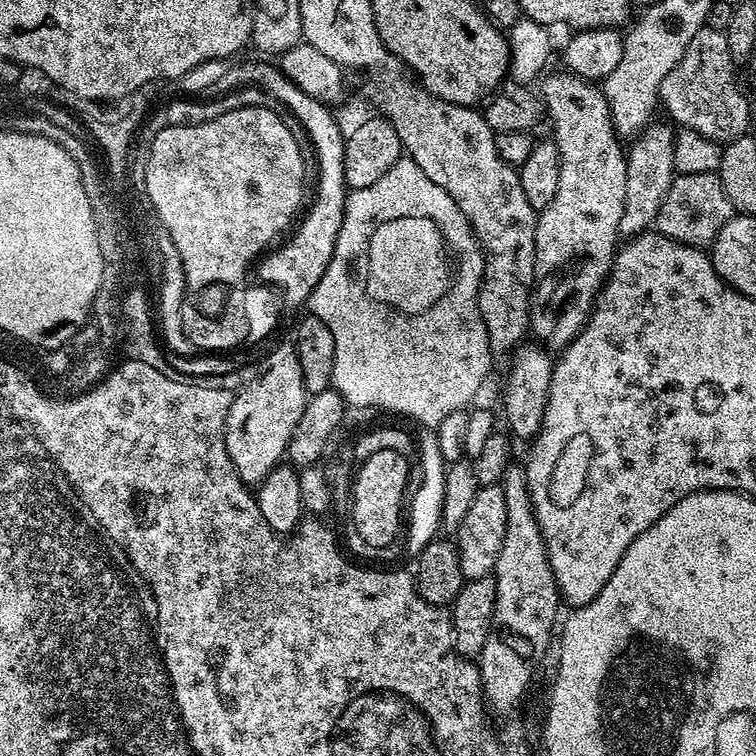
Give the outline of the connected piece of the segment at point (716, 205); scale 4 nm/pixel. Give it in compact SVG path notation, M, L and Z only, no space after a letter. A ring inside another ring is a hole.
M717 173L676 174L673 184L666 192L665 201L658 210L654 228L666 238L677 240L679 244L707 249L716 241L722 226L726 226L726 222L732 219L733 215L732 203L730 198L726 198L726 190Z

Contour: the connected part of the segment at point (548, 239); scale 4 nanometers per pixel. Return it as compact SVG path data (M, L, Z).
M560 70L557 76L545 75L542 80L544 92L542 91L542 103L546 109L547 119L552 119L552 132L554 143L558 150L560 159L560 173L558 174L558 191L554 194L554 202L550 206L539 209L536 217L536 237L534 238L534 278L532 279L532 322L530 332L543 347L549 350L563 350L568 347L570 341L576 337L586 326L586 322L592 317L592 309L596 306L596 297L600 295L605 280L608 279L608 271L612 269L612 258L618 251L616 238L621 235L619 222L623 216L623 207L626 201L626 176L627 176L627 155L625 145L622 146L621 137L618 135L615 126L612 124L611 110L608 108L608 100L603 91L595 83L581 80L579 76L573 76L567 70Z

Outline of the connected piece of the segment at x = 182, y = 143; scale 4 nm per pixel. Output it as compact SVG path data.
M258 104L235 108L194 126L169 124L154 137L145 162L146 193L156 220L181 255L186 288L199 294L213 286L238 283L247 274L248 263L255 261L279 232L287 233L288 223L297 219L304 200L304 172L298 142L276 108Z

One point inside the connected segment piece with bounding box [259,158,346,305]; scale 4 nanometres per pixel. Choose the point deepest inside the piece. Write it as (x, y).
(295, 270)

